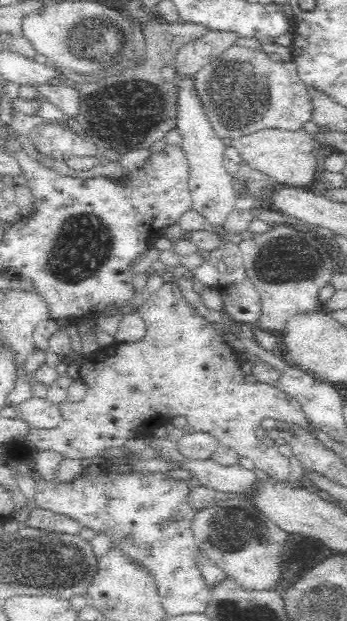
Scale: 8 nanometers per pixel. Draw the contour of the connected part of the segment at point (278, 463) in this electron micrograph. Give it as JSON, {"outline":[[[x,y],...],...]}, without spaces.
{"outline":[[[173,282],[165,283],[158,293],[150,295],[138,311],[146,323],[143,339],[132,342],[114,341],[84,357],[73,370],[74,375],[87,385],[83,399],[69,401],[66,398],[65,401],[61,401],[58,410],[63,421],[53,429],[31,426],[25,441],[30,442],[34,450],[53,450],[64,458],[84,460],[101,454],[107,455],[108,449],[121,448],[127,440],[149,435],[156,428],[169,423],[171,417],[183,415],[187,419],[189,432],[212,435],[220,444],[233,448],[240,456],[251,459],[255,469],[267,473],[272,481],[291,480],[291,466],[287,454],[281,454],[276,446],[263,444],[257,439],[255,432],[264,419],[294,424],[307,432],[315,431],[316,426],[303,412],[301,402],[277,386],[246,378],[241,372],[235,351],[223,336],[217,333],[213,325],[183,298],[181,290]]]}

